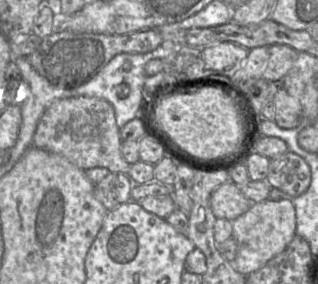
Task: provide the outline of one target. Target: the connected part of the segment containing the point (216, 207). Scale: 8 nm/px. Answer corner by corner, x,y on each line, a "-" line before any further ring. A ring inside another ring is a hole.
231,180
217,187
210,198
210,207
215,217
229,221
245,214
252,204

